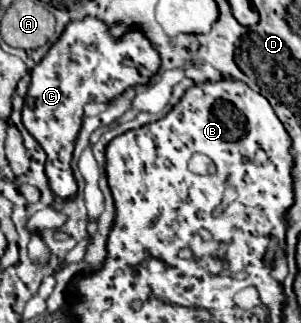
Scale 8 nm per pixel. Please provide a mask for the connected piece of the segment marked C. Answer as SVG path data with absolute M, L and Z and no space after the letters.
M98 18L68 22L60 40L48 50L40 64L32 70L32 82L22 108L26 130L46 152L46 176L58 198L76 196L76 180L70 168L74 142L82 126L82 108L88 102L110 102L126 88L146 84L160 68L160 56L146 32L132 26L122 38L110 34L110 26Z

